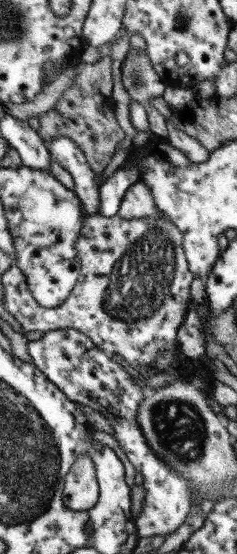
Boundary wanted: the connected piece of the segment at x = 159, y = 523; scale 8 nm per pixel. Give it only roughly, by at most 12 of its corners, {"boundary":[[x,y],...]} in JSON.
{"boundary":[[85,334],[27,342],[34,366],[72,402],[108,420],[142,474],[139,537],[168,536],[192,484],[146,446],[146,391]]}

